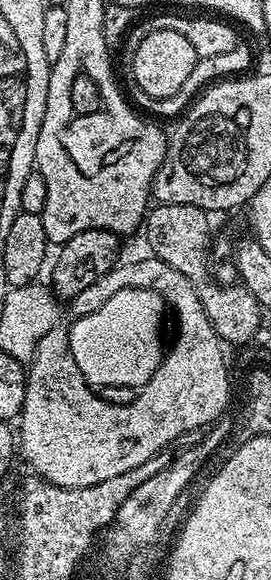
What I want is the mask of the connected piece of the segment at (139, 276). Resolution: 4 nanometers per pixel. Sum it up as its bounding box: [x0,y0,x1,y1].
[18,256,232,488]

